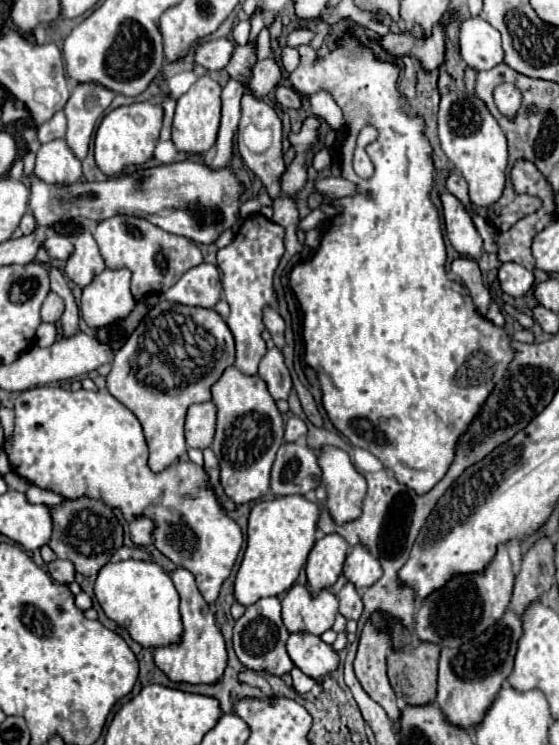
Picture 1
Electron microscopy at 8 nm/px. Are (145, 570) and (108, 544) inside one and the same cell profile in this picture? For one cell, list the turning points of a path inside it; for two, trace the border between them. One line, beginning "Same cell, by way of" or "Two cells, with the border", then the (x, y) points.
Two cells, with the border (94, 578), (99, 574), (99, 571), (101, 571), (101, 569), (105, 565), (107, 565), (107, 563), (119, 562), (129, 559), (150, 561), (152, 558)

